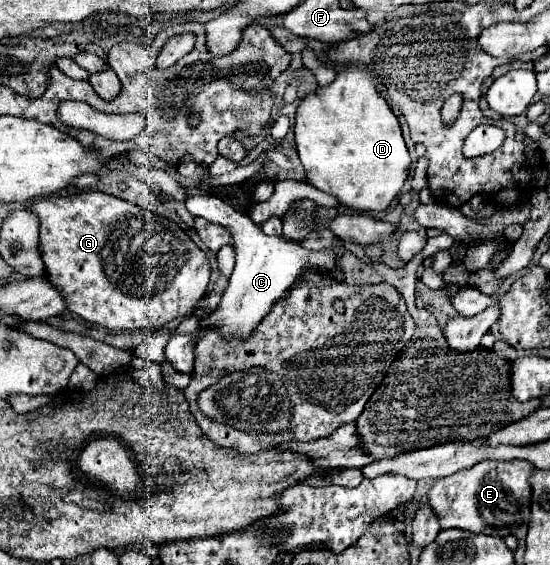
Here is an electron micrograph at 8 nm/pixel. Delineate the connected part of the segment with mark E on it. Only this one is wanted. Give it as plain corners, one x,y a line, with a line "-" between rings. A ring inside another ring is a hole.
483,460
469,470
441,478
429,490
429,506
439,518
441,528
461,528
491,536
515,534
525,538
531,512
529,476
533,466
527,460

